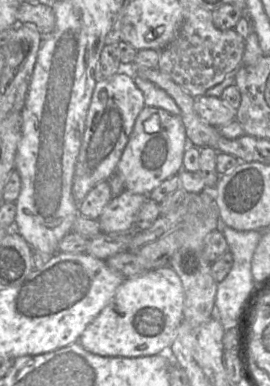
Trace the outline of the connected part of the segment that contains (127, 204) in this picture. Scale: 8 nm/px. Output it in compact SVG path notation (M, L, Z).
M124 191L113 197L97 218L101 233L133 232L134 222L148 195Z

